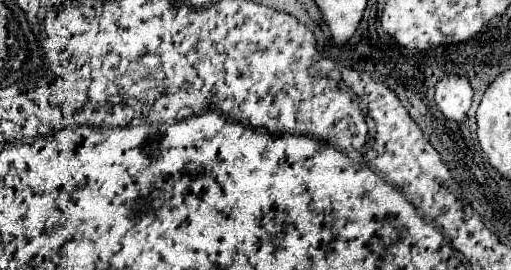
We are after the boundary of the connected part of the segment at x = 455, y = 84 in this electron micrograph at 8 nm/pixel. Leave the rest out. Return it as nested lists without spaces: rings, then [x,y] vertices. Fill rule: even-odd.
[[[448,75],[436,85],[436,107],[450,121],[462,123],[470,109],[472,87],[466,77]]]

